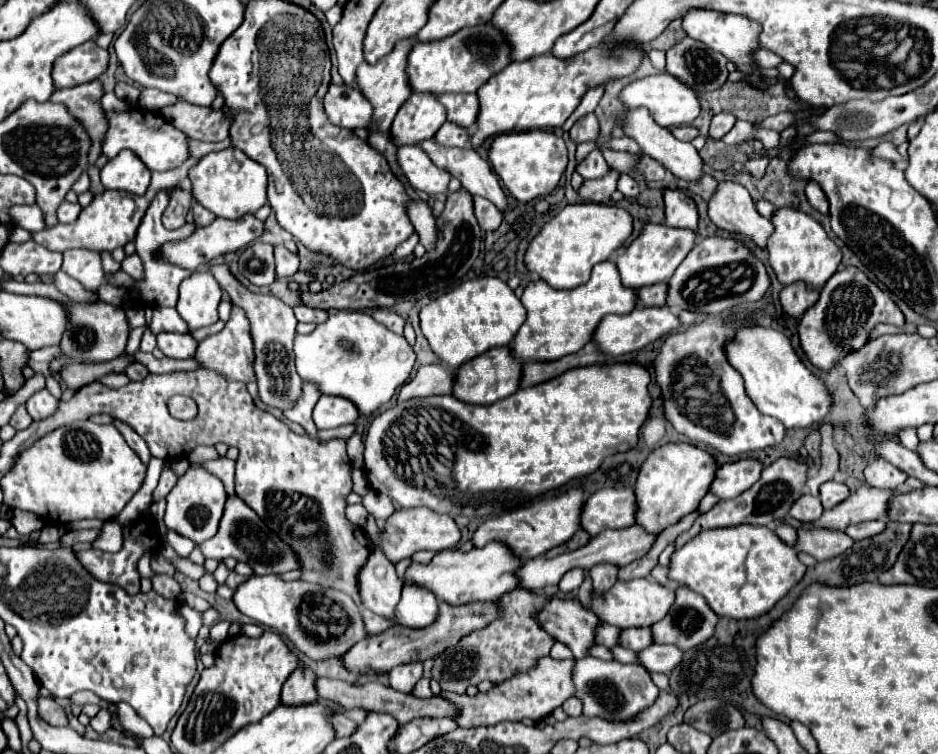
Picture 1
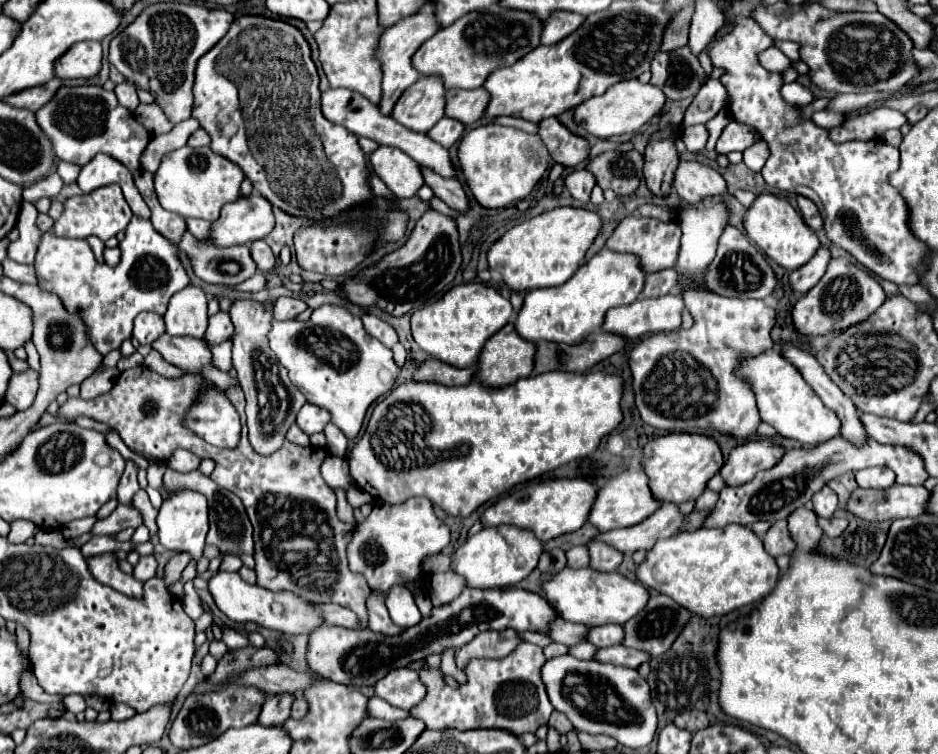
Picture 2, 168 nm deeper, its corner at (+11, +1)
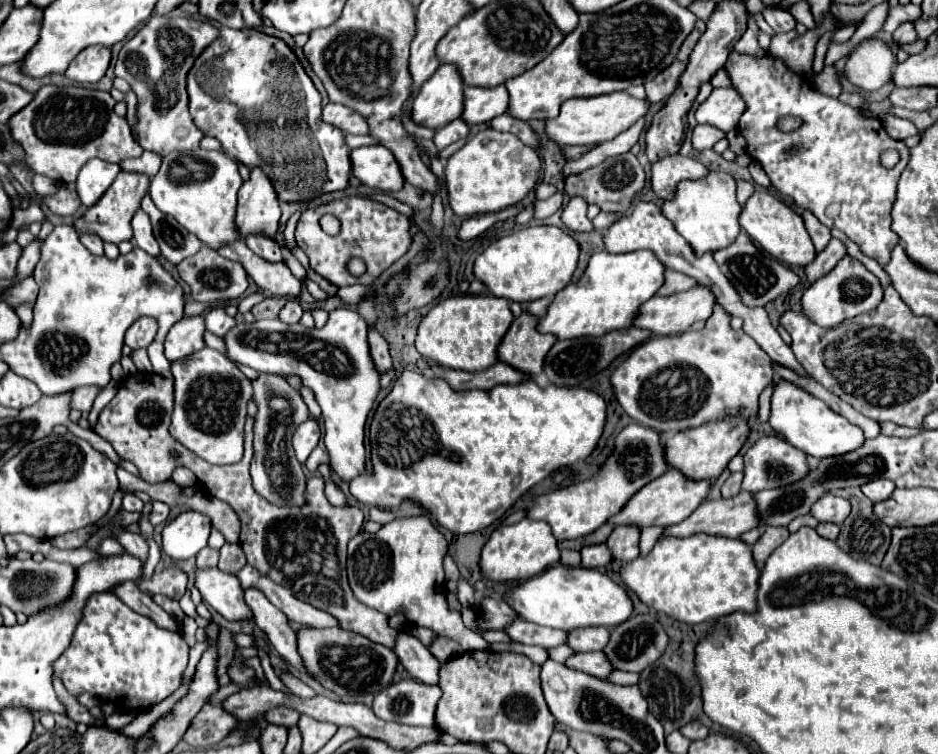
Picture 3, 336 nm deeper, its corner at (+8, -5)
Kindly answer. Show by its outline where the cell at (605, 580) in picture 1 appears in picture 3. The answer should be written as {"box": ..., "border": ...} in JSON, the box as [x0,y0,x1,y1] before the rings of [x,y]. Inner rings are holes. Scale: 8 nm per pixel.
{"box":[607,527,639,561],"border":[[[615,527],[607,539],[613,561],[633,561],[639,555],[639,529],[635,527]]]}

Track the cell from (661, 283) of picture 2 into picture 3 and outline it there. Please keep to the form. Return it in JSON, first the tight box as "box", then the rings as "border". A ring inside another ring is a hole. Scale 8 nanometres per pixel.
{"box":[657,269,697,295],"border":[[[667,269],[667,271],[665,271],[665,283],[663,283],[663,287],[657,291],[657,295],[673,295],[673,293],[681,293],[681,291],[691,289],[693,285],[697,285],[697,281],[691,279],[689,275],[683,275],[683,273],[679,273],[679,271]]]}

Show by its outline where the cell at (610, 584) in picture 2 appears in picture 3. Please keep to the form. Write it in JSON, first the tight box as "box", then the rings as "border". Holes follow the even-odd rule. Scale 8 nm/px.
{"box":[507,563,633,651],"border":[[[561,563],[521,583],[517,589],[513,589],[507,595],[507,603],[515,607],[515,611],[519,613],[523,621],[571,631],[567,645],[573,651],[601,651],[611,637],[609,629],[627,621],[633,613],[633,601],[629,599],[625,589],[617,585],[611,577],[607,577],[605,573],[597,569],[567,567]],[[595,613],[601,613],[601,615],[595,615]],[[579,627],[585,627],[585,629],[579,629]]]}

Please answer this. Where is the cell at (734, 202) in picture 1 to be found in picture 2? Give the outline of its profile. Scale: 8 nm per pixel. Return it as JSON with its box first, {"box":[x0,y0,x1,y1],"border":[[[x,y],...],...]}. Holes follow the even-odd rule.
{"box":[672,159,726,203],"border":[[[680,159],[674,171],[672,187],[680,195],[680,199],[688,203],[696,203],[706,195],[726,193],[726,181],[716,169],[700,161],[684,161],[684,159]]]}

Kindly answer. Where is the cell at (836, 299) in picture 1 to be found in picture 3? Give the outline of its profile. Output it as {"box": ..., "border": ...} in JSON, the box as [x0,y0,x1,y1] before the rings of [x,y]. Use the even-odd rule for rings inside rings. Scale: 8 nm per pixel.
{"box":[803,255,883,327],"border":[[[845,255],[831,273],[827,273],[823,279],[815,281],[805,293],[803,293],[803,313],[821,327],[837,327],[843,321],[851,321],[867,311],[875,311],[875,307],[883,301],[883,287],[879,285],[879,279],[869,273],[863,263],[857,259]]]}

